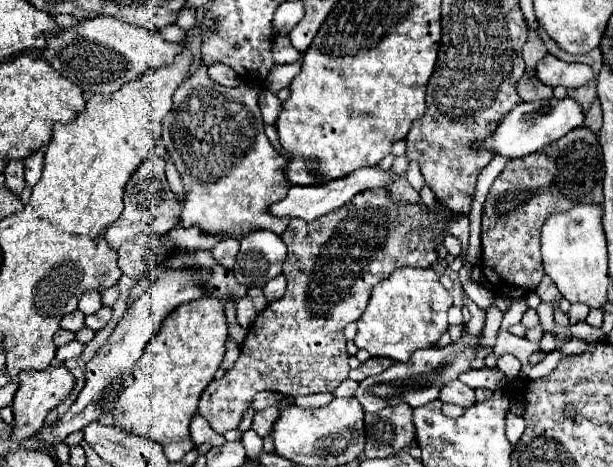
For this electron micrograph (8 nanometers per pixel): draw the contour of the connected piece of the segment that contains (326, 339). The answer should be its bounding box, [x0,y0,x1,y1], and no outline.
[197,188,453,434]

